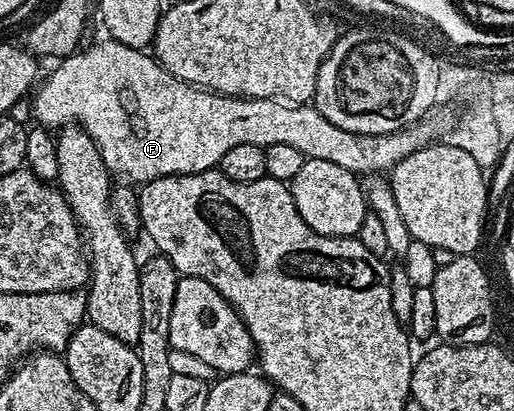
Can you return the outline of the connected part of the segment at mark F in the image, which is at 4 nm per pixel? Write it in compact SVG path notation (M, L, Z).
M110 38L103 39L102 44L93 44L82 47L71 56L66 56L60 61L61 64L45 81L40 81L39 87L36 89L33 100L33 112L37 115L36 123L50 130L60 130L66 124L78 123L85 132L91 134L93 141L99 146L99 150L103 154L103 162L109 167L110 173L114 177L126 176L134 185L150 184L152 180L158 180L164 176L194 176L200 172L208 172L216 169L220 165L223 154L227 154L227 150L232 150L234 146L240 146L241 143L251 139L249 127L252 126L253 120L249 117L249 108L251 101L246 96L220 96L217 92L210 92L204 88L197 87L196 84L188 84L179 78L175 78L162 64L158 64L152 55L147 55L144 51L133 49L131 46L121 45L119 41Z

